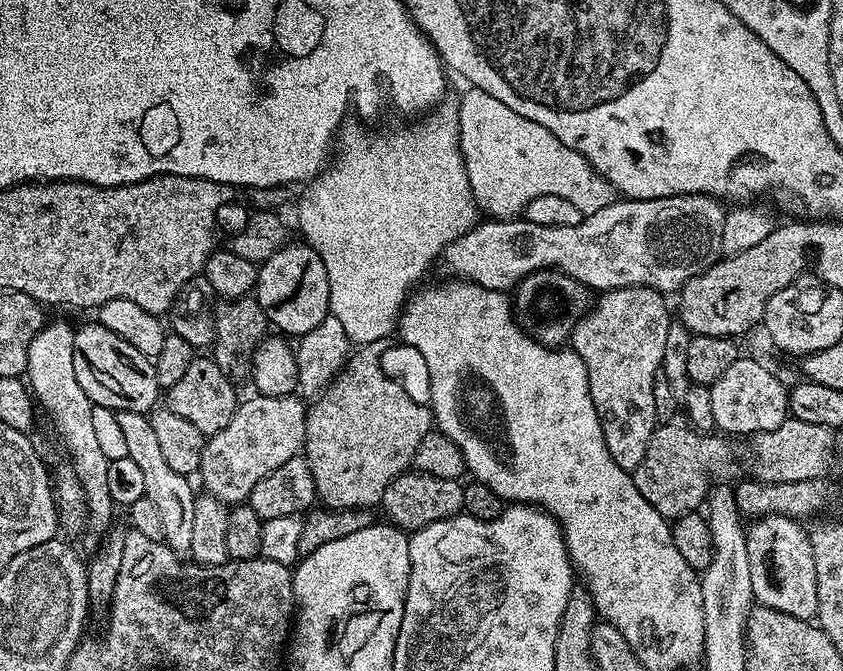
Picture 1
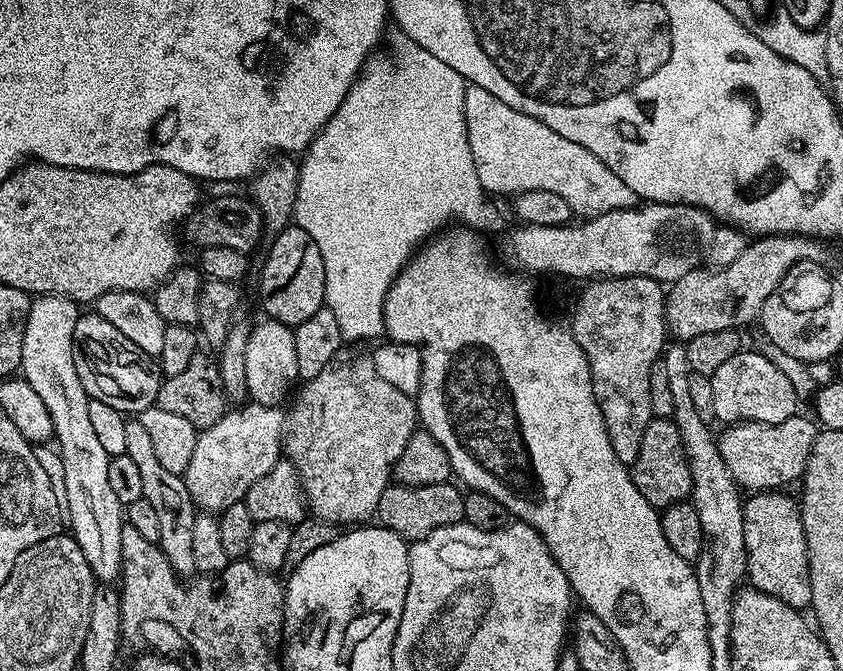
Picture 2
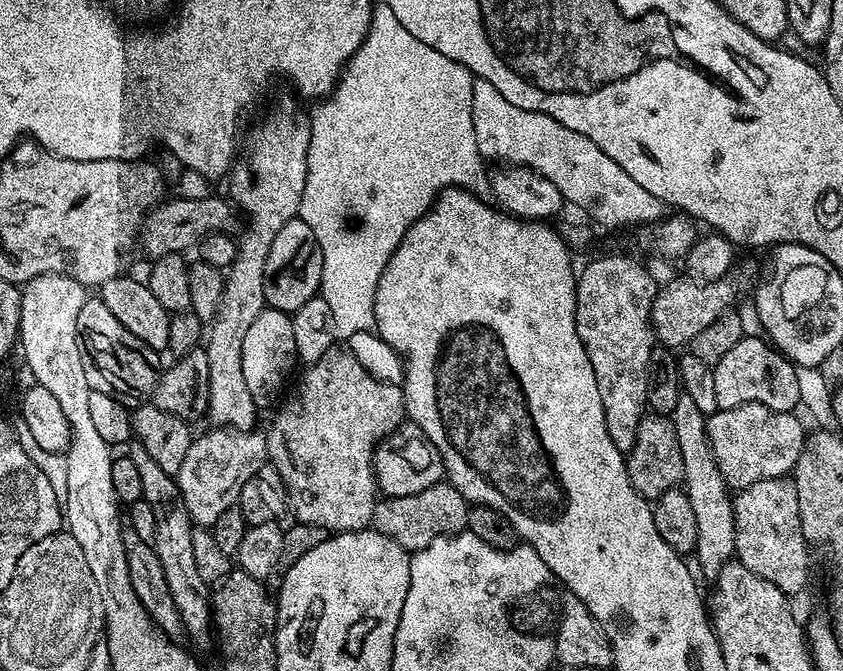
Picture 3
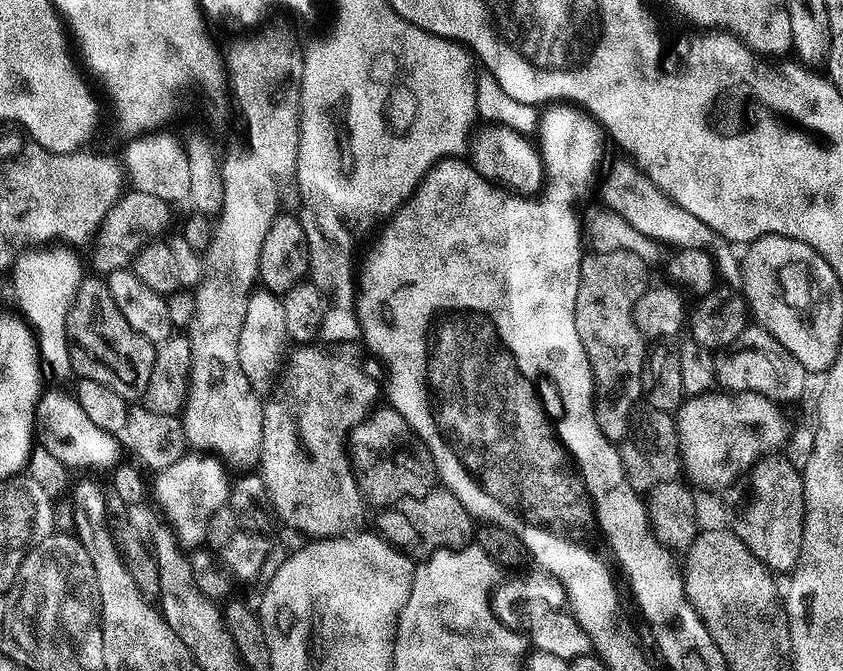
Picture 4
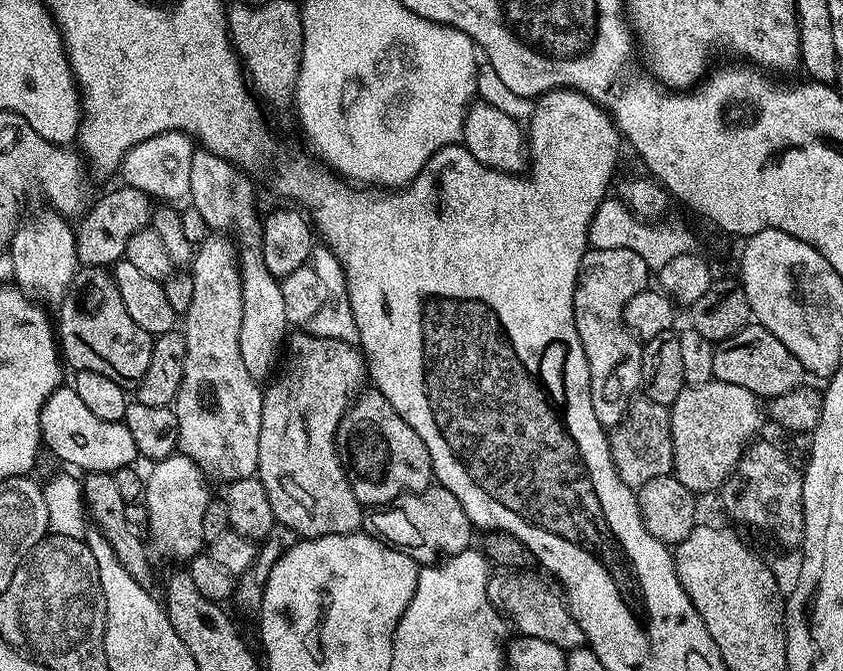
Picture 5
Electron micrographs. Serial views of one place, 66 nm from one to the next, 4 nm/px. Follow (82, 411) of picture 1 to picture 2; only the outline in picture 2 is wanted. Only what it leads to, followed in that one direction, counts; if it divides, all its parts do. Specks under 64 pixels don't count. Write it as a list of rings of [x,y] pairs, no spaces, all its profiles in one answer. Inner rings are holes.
[[[40,294],[33,299],[30,314],[26,318],[26,334],[22,338],[22,358],[19,371],[22,373],[22,379],[30,382],[34,394],[42,398],[46,410],[50,410],[54,440],[58,445],[66,476],[66,502],[68,503],[66,520],[67,523],[68,520],[72,523],[70,534],[78,542],[82,554],[86,554],[86,562],[97,581],[116,582],[119,581],[122,566],[122,530],[126,523],[126,512],[110,486],[110,477],[106,474],[110,470],[108,465],[110,457],[101,446],[90,423],[90,406],[88,405],[90,397],[82,386],[82,378],[78,378],[74,326],[82,312],[81,309],[76,308],[79,308],[77,301],[70,300],[67,296]]]

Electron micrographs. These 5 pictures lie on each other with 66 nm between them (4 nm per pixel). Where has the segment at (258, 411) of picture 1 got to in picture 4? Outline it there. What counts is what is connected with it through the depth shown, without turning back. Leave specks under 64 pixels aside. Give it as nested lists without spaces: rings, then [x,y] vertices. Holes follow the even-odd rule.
[[[189,450],[185,452],[174,466],[166,466],[166,470],[155,473],[154,496],[161,500],[168,511],[170,526],[185,546],[200,546],[206,538],[206,522],[214,510],[225,507],[230,491],[230,475],[224,469],[225,461],[216,454],[204,450]]]

